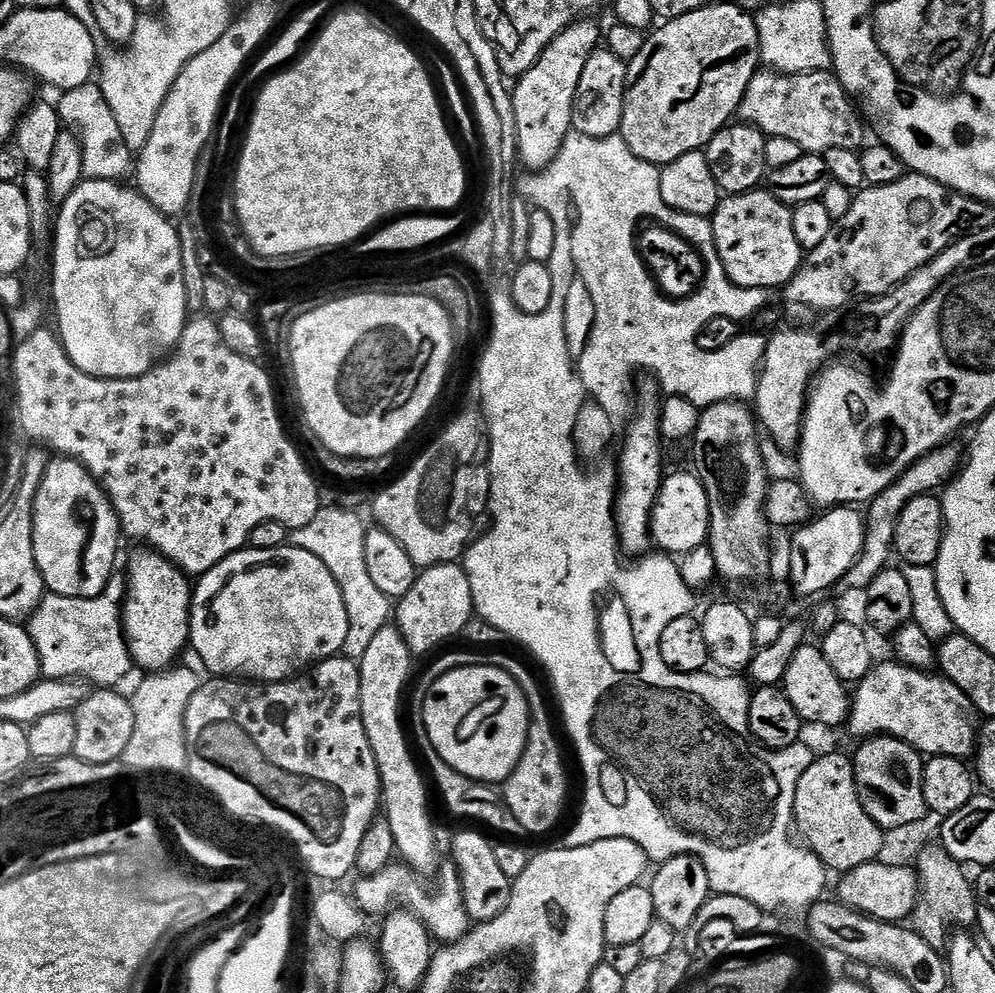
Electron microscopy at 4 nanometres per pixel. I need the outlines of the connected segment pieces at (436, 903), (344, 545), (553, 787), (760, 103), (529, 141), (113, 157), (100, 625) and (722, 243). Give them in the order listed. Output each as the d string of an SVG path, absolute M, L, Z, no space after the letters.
M393 862L386 870L373 876L360 876L357 881L354 899L365 917L387 918L397 910L410 912L428 927L433 941L444 946L460 943L470 931L468 908L464 904L464 891L455 863L445 863L435 873L432 888L427 888L424 885L427 883L422 882L421 877L403 862Z
M321 508L318 514L314 514L314 518L310 518L310 522L306 522L306 526L293 528L290 532L291 547L314 554L314 558L318 558L318 562L322 562L322 566L334 574L334 582L338 582L342 590L342 602L346 602L348 619L343 655L357 662L362 654L366 654L378 630L389 627L394 616L394 602L382 594L382 590L378 590L378 586L374 586L374 581L370 579L366 567L368 528L360 514L351 508Z
M551 715L544 720L530 720L524 753L502 784L507 811L523 826L529 837L544 836L559 822L564 812L564 799L568 796L568 772L564 769L564 756L560 753L553 726Z
M761 70L750 86L746 86L738 116L745 124L755 124L767 137L781 136L798 142L806 154L822 154L835 148L856 150L865 143L865 125L848 93L831 71L785 76Z
M581 18L569 26L562 34L542 50L538 62L526 70L515 81L511 89L514 106L514 122L518 130L518 160L529 173L543 171L555 160L562 148L563 140L572 132L572 107L574 94L578 94L578 81L582 79L582 69L586 58L602 40L602 28L592 18Z
M89 82L76 89L65 91L58 101L60 123L65 129L75 132L82 146L82 166L84 174L90 180L123 181L124 175L134 168L134 154L126 141L122 139L122 130L118 121L106 106L106 98L102 94L99 83Z
M114 574L108 585L94 598L70 598L62 594L48 592L36 608L36 613L26 621L28 635L40 655L40 670L50 680L87 680L89 685L112 690L134 672L132 655L128 649L128 639L124 636L122 605L126 595L126 580L123 575Z
M768 190L728 194L721 199L711 222L724 273L740 288L783 289L802 267L802 250L794 238L792 208Z

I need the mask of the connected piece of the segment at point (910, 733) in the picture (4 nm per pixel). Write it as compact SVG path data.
M899 662L891 663L877 663L872 671L866 674L866 678L855 685L846 721L849 734L857 736L857 741L860 742L870 740L874 736L893 736L914 746L925 758L949 756L967 761L977 750L978 733L978 713L970 698L966 698L966 694L962 694L962 690L958 690L954 682L945 680L939 674L919 668L907 668Z

